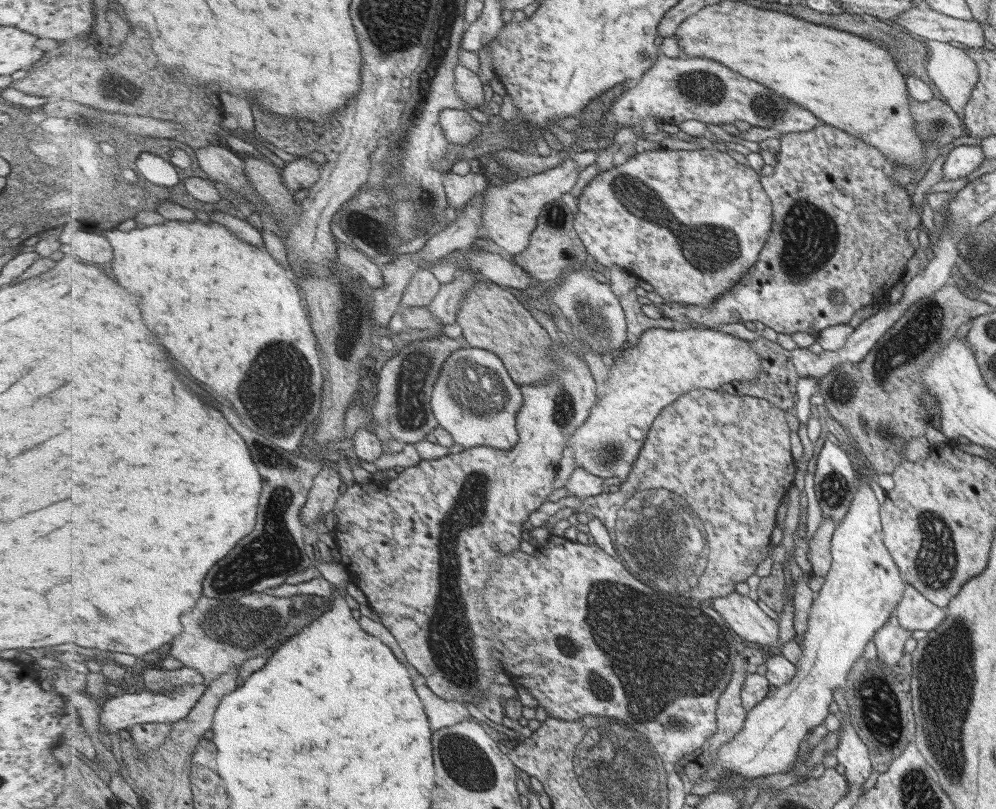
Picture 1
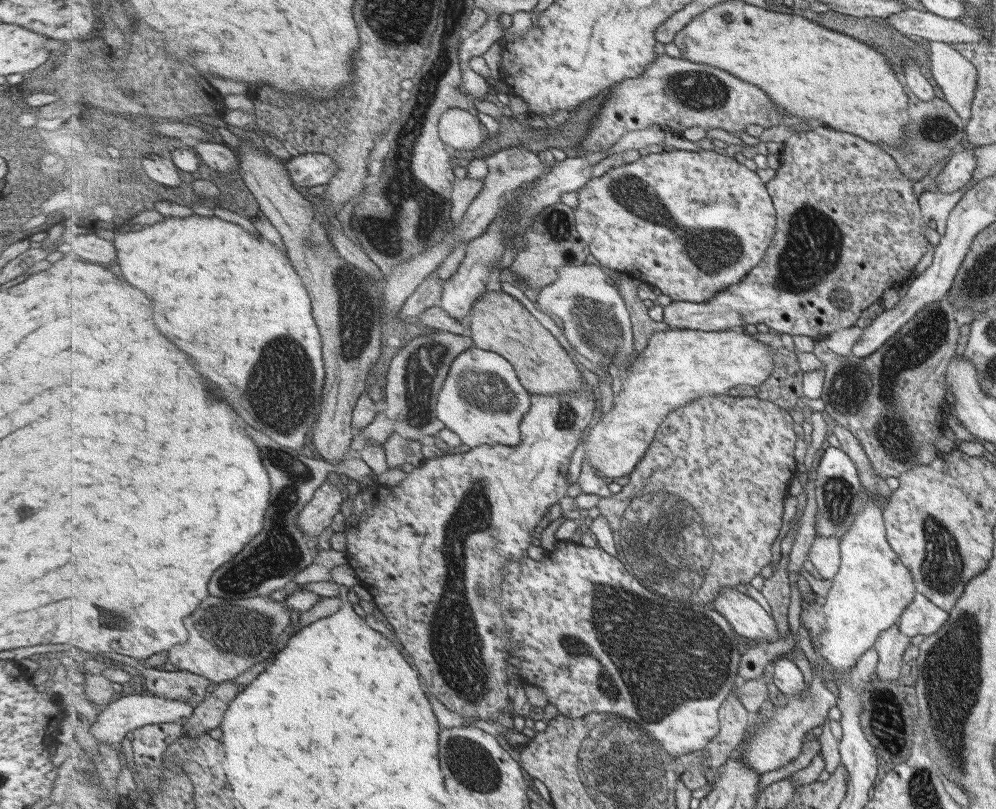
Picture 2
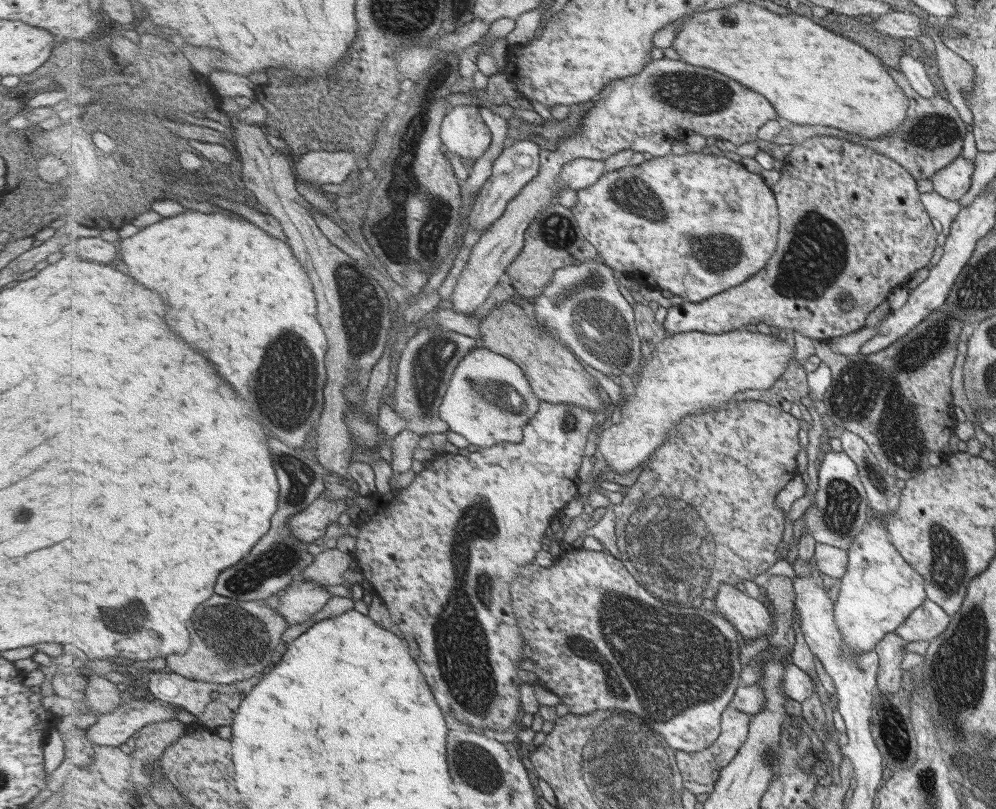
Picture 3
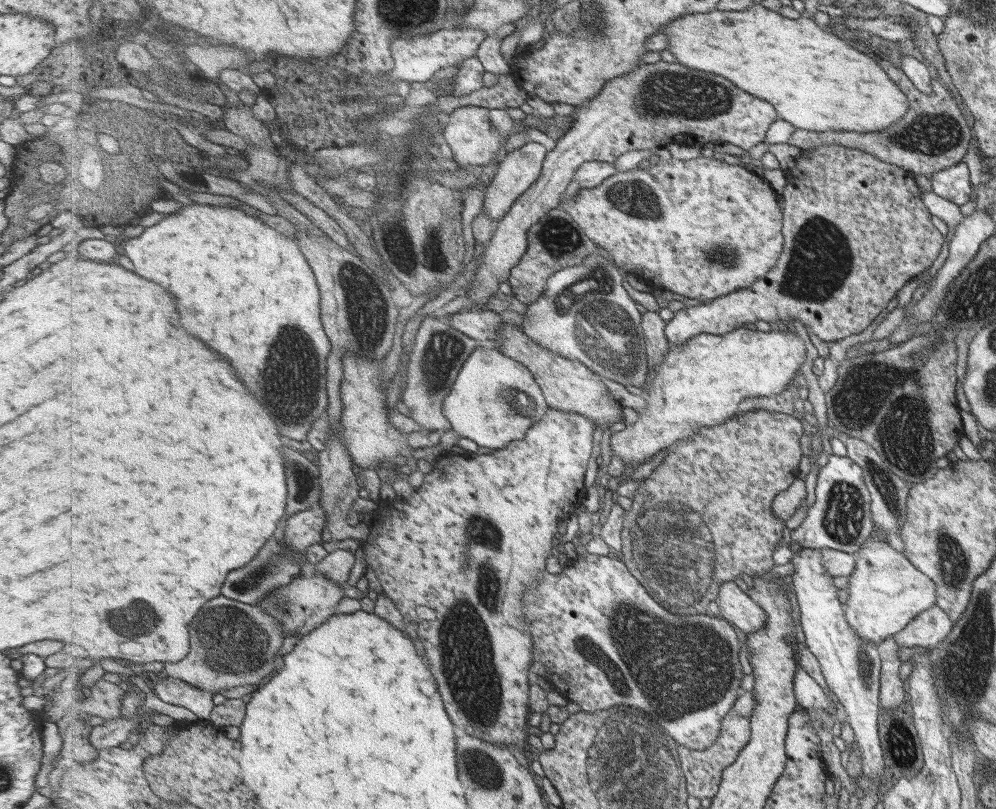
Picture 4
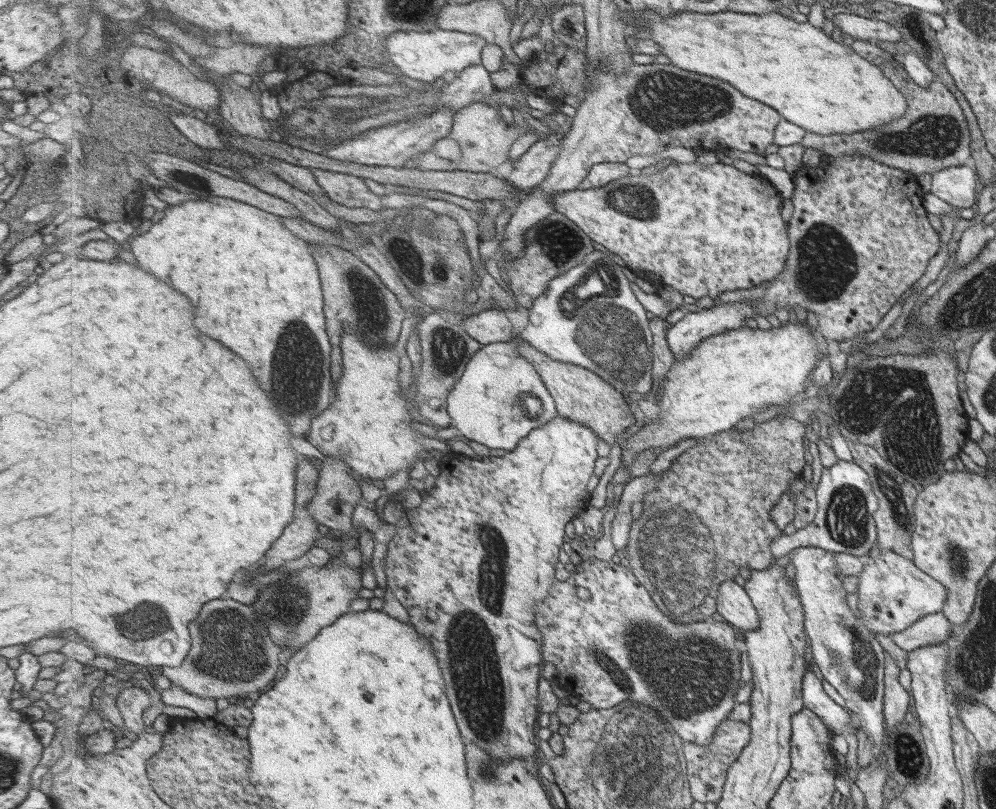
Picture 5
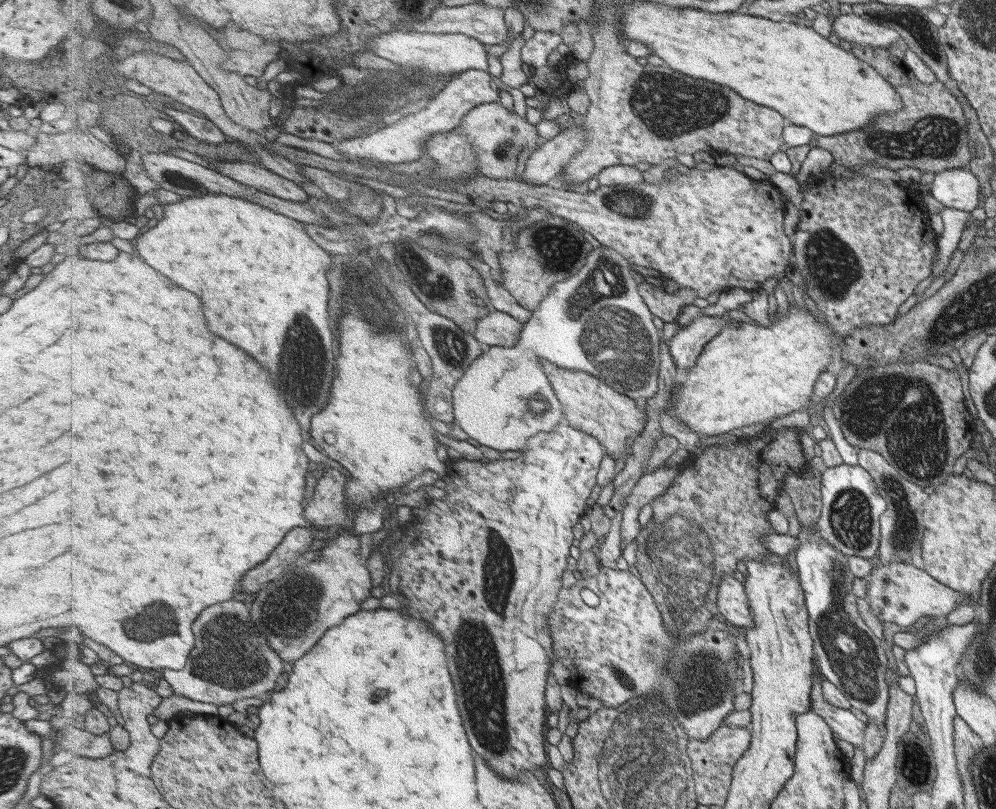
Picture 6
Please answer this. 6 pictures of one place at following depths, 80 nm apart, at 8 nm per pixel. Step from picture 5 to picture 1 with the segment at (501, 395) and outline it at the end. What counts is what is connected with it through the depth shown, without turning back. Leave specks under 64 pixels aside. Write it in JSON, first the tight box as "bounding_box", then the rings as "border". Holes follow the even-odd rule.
{"bounding_box":[430,346,525,450],"border":[[[467,346],[467,349],[457,348],[444,364],[444,370],[432,392],[430,404],[440,426],[448,430],[456,443],[465,449],[488,446],[511,450],[520,441],[518,414],[525,404],[525,397],[521,386],[514,381],[503,359],[490,350],[473,346]]]}

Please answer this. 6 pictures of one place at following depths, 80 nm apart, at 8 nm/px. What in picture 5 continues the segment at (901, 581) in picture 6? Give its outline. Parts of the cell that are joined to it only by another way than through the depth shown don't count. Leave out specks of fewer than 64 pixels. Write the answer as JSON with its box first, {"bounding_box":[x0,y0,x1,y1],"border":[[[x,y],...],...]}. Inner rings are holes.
{"bounding_box":[856,546,947,636],"border":[[[873,546],[869,553],[859,557],[864,564],[858,574],[857,591],[859,615],[856,619],[873,636],[877,634],[890,635],[908,630],[916,620],[926,614],[942,610],[946,604],[947,589],[942,583],[920,571],[910,559],[905,559],[891,550],[878,550]]]}

